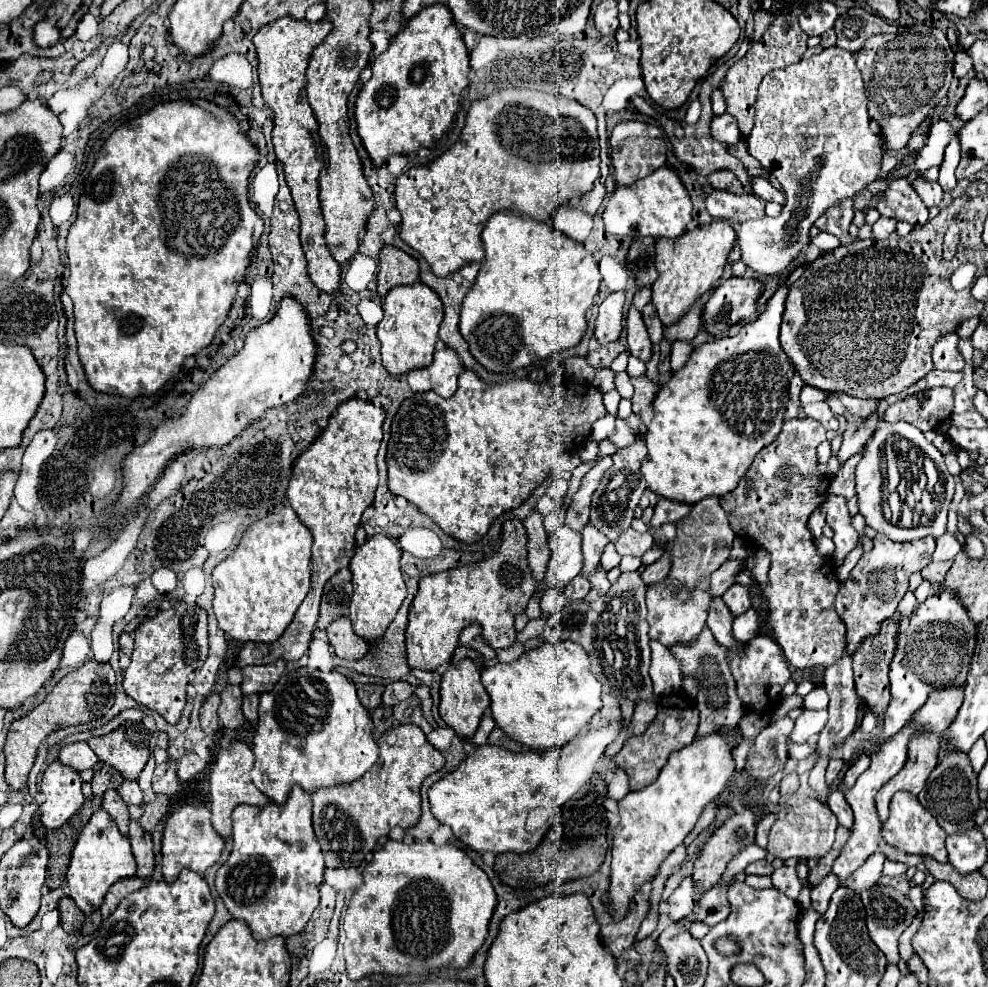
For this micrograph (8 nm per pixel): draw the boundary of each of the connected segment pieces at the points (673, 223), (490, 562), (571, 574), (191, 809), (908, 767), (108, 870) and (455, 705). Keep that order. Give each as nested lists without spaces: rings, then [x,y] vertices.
[[[662,165],[658,171],[650,173],[642,181],[636,181],[634,185],[618,185],[606,203],[602,219],[606,231],[612,235],[650,235],[674,239],[686,231],[686,225],[692,219],[692,201],[678,173],[672,167]]]
[[[508,519],[502,525],[502,545],[492,557],[422,577],[408,613],[408,665],[412,669],[434,671],[450,661],[458,647],[460,631],[470,623],[480,623],[484,637],[496,649],[510,647],[516,641],[514,617],[526,609],[536,589],[536,581],[532,587],[526,555],[526,529],[520,519]]]
[[[568,525],[550,535],[550,559],[546,571],[546,587],[564,589],[576,575],[582,573],[580,533]]]
[[[182,805],[166,819],[164,827],[164,839],[162,839],[164,879],[172,883],[184,867],[202,875],[210,865],[214,865],[220,859],[222,849],[224,849],[224,839],[210,825],[210,809],[198,805]]]
[[[918,733],[910,739],[910,751],[904,769],[892,777],[892,781],[884,785],[876,795],[878,817],[882,823],[888,819],[888,805],[896,791],[910,791],[918,795],[924,789],[928,775],[938,765],[938,745],[940,735],[936,733]]]
[[[100,807],[90,817],[90,821],[84,825],[84,829],[74,845],[68,873],[66,873],[70,897],[76,901],[76,905],[86,915],[90,915],[92,911],[96,911],[102,905],[102,899],[112,883],[116,883],[122,877],[130,877],[134,873],[136,873],[136,861],[130,851],[128,837],[118,831],[118,827],[114,825],[114,819]]]
[[[464,657],[458,663],[452,663],[444,673],[442,673],[442,685],[440,685],[440,717],[458,733],[464,737],[472,737],[480,717],[490,705],[490,697],[480,683],[480,669],[470,657]]]

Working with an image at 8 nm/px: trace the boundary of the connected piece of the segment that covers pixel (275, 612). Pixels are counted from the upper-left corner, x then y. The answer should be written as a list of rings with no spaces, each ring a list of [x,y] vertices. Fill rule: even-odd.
[[[284,505],[280,513],[270,513],[264,519],[252,523],[252,537],[248,535],[248,529],[246,529],[238,547],[234,549],[234,557],[226,557],[212,571],[212,581],[214,581],[214,591],[216,591],[214,615],[218,619],[220,629],[236,641],[258,641],[258,643],[276,641],[284,633],[300,601],[308,593],[310,547],[312,547],[312,535],[290,505]]]

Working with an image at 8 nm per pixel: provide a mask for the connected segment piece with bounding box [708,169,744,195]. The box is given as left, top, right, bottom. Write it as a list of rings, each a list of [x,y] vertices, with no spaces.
[[[728,169],[726,171],[718,171],[718,173],[710,173],[710,177],[708,177],[708,181],[710,181],[710,185],[714,187],[714,189],[726,189],[726,191],[732,191],[732,193],[736,193],[736,195],[740,195],[744,189],[742,189],[742,183],[734,177],[734,173],[730,173]]]

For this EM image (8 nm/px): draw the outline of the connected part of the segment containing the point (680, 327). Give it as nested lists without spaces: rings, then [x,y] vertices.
[[[710,293],[698,297],[696,303],[688,309],[688,313],[676,325],[670,325],[664,329],[664,337],[668,341],[678,341],[678,339],[690,341],[690,339],[694,339],[700,325],[702,325],[702,309],[704,309],[704,303],[708,297],[710,297]]]

